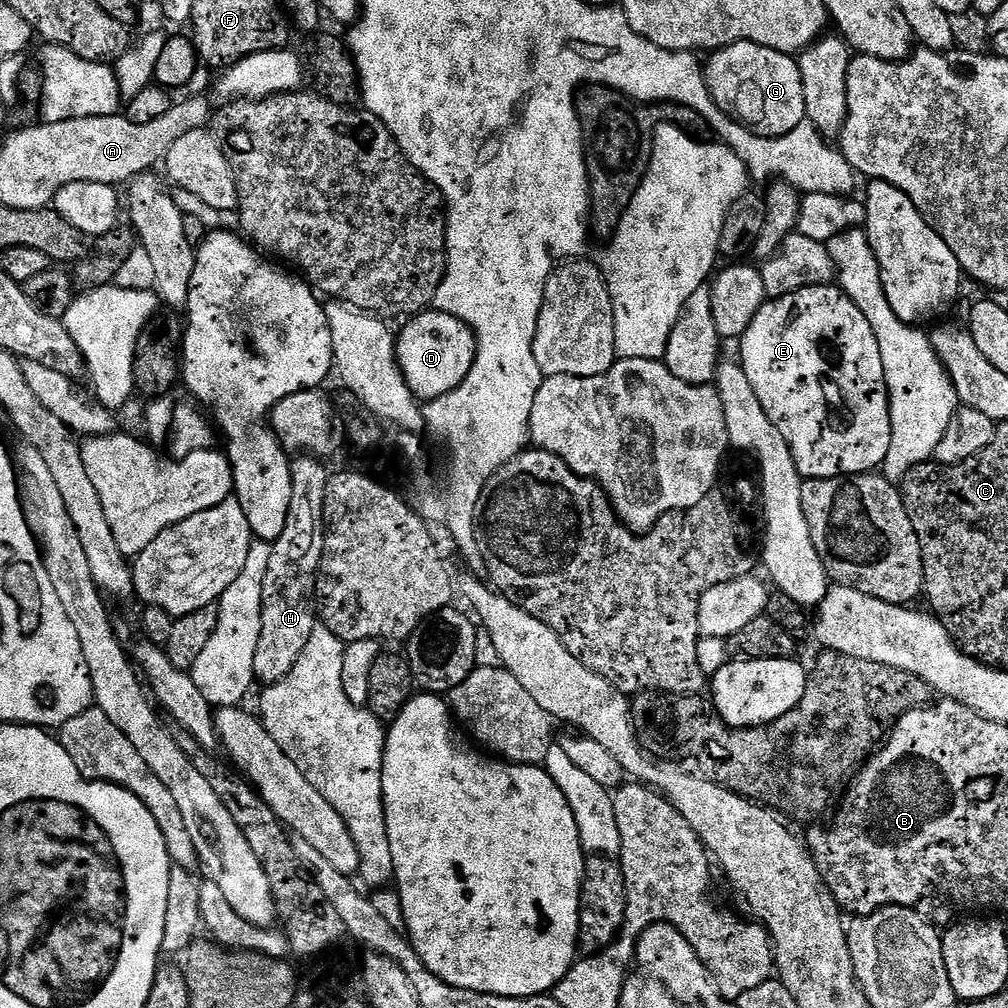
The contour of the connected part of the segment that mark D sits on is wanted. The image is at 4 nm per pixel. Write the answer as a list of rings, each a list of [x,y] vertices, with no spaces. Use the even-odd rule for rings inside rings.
[[[425,310],[398,332],[396,360],[417,400],[437,400],[464,381],[476,361],[476,335],[468,325],[445,312]]]

